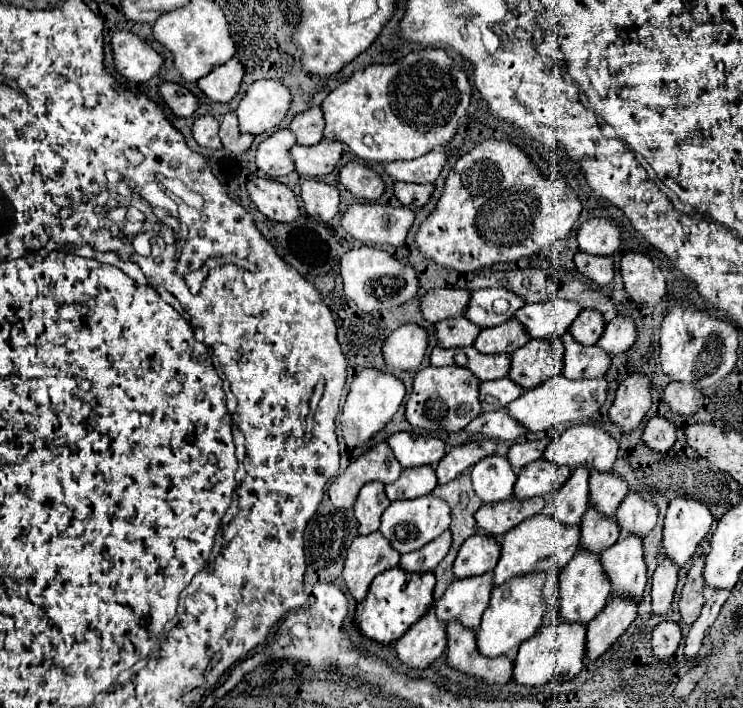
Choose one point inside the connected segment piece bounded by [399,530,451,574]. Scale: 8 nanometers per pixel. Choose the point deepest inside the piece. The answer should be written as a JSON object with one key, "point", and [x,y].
{"point":[425,559]}

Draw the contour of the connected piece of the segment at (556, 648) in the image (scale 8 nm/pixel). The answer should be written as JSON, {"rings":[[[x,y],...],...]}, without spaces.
{"rings":[[[557,622],[543,626],[535,636],[519,646],[519,654],[513,660],[513,682],[519,686],[543,686],[559,676],[565,682],[575,678],[581,672],[585,660],[585,632],[587,628],[581,624],[573,626],[567,622]]]}

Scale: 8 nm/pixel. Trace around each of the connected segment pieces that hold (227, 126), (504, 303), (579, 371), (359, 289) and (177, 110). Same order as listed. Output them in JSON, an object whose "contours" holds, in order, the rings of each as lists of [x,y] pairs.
{"contours":[[[[233,112],[225,114],[221,118],[221,126],[219,126],[219,138],[223,142],[223,148],[233,152],[233,154],[243,154],[249,150],[253,136],[251,134],[241,134],[237,128],[237,116]]],[[[485,288],[485,290],[475,290],[471,292],[465,318],[469,322],[475,322],[479,328],[491,328],[491,326],[501,326],[513,314],[523,306],[525,302],[511,294],[505,288]]],[[[569,332],[563,334],[561,340],[565,346],[565,358],[563,358],[563,376],[565,378],[569,378],[569,380],[599,378],[609,370],[611,358],[597,346],[585,348],[585,346],[577,344]]],[[[361,246],[361,248],[349,250],[339,260],[339,272],[343,278],[345,296],[353,300],[357,308],[363,312],[375,312],[375,310],[381,312],[381,310],[397,308],[417,294],[415,270],[407,264],[401,264],[389,252],[379,250],[379,248]]],[[[173,82],[161,84],[159,96],[163,104],[179,118],[189,118],[197,110],[197,98],[179,84],[173,84]]]]}

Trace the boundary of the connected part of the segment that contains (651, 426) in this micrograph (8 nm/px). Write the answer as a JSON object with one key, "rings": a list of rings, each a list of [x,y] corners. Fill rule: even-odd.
{"rings":[[[651,418],[641,440],[653,452],[667,452],[675,444],[675,426],[665,418]]]}

